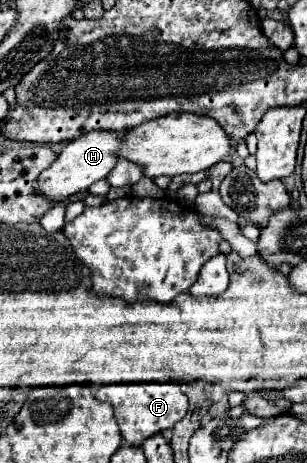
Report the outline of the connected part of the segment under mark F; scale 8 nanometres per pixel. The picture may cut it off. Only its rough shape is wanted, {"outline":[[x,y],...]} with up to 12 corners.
{"outline":[[176,382],[120,384],[122,438],[140,446],[188,412]]}

